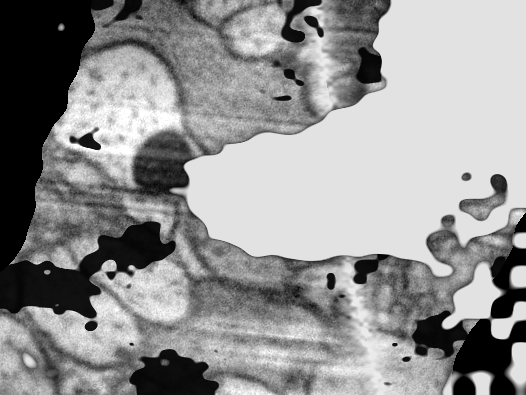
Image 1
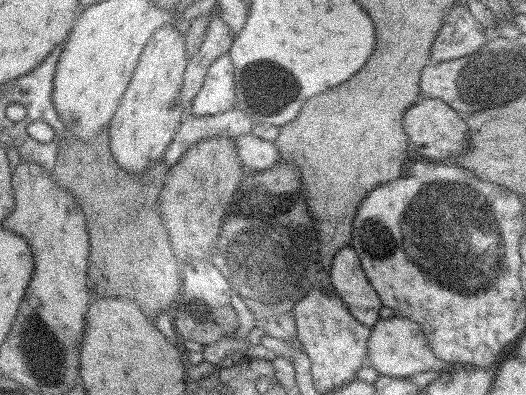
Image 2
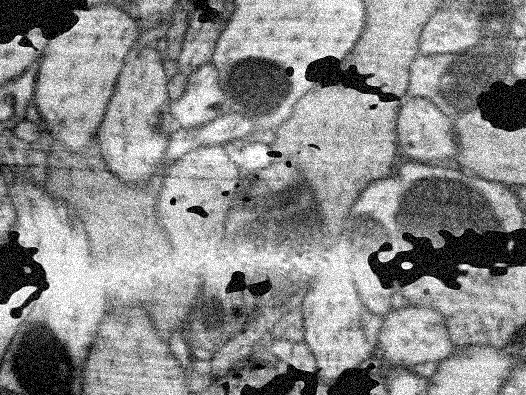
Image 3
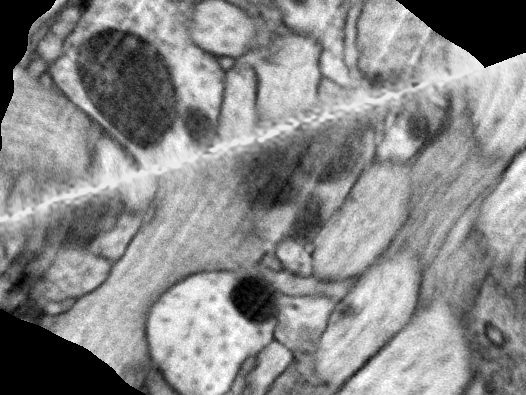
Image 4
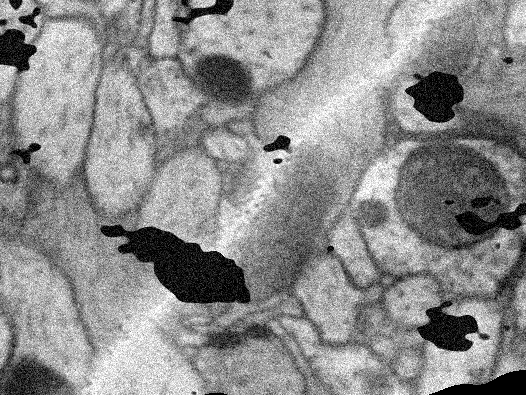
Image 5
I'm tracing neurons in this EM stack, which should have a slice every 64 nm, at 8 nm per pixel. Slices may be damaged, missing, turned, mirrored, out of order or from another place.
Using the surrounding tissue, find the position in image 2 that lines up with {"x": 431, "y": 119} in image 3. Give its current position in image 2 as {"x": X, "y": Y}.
{"x": 446, "y": 120}

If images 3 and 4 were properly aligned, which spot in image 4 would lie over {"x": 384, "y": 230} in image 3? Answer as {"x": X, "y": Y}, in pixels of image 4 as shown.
{"x": 183, "y": 121}

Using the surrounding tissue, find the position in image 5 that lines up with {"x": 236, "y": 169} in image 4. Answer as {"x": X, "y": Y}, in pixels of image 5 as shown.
{"x": 333, "y": 179}

